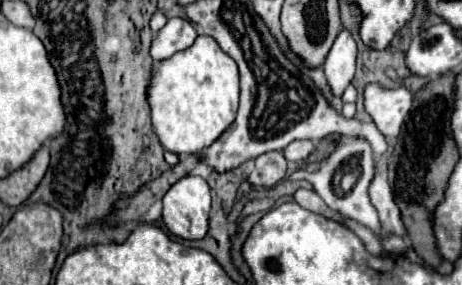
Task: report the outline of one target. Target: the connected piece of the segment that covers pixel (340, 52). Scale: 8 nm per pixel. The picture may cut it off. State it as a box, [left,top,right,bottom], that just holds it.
[325,30,357,96]

